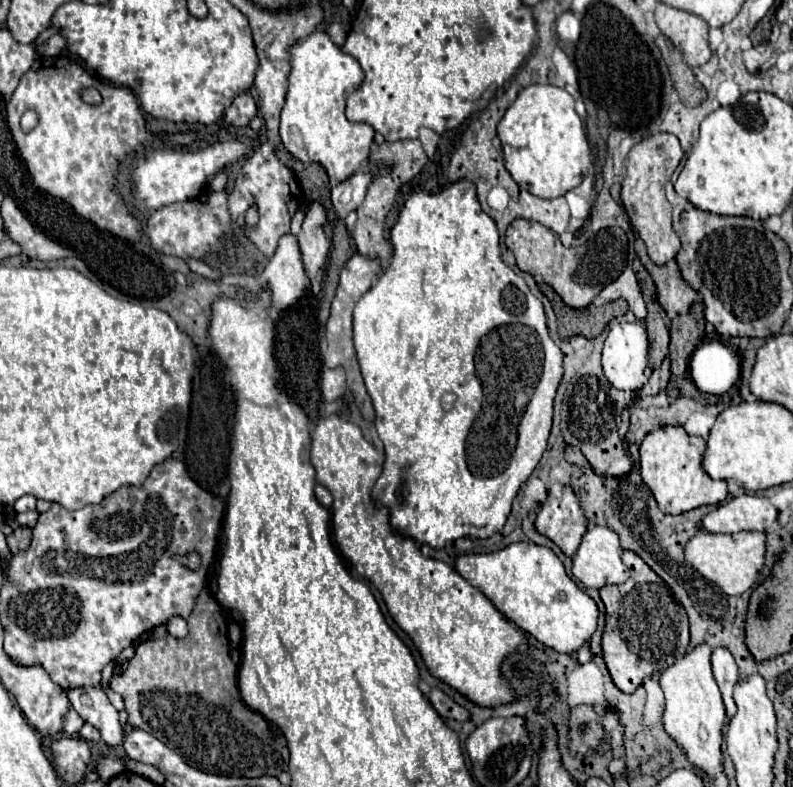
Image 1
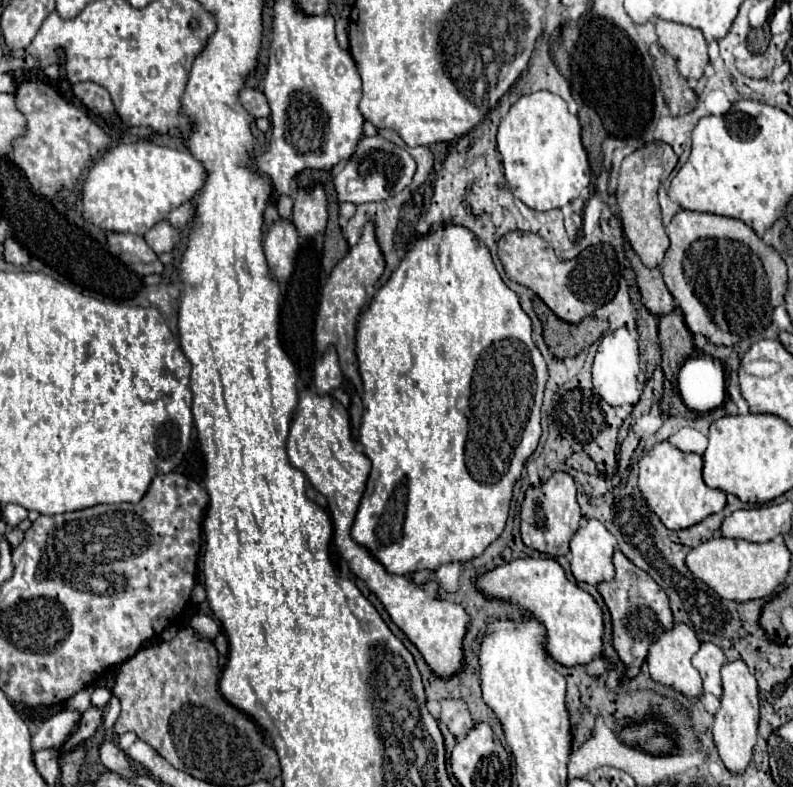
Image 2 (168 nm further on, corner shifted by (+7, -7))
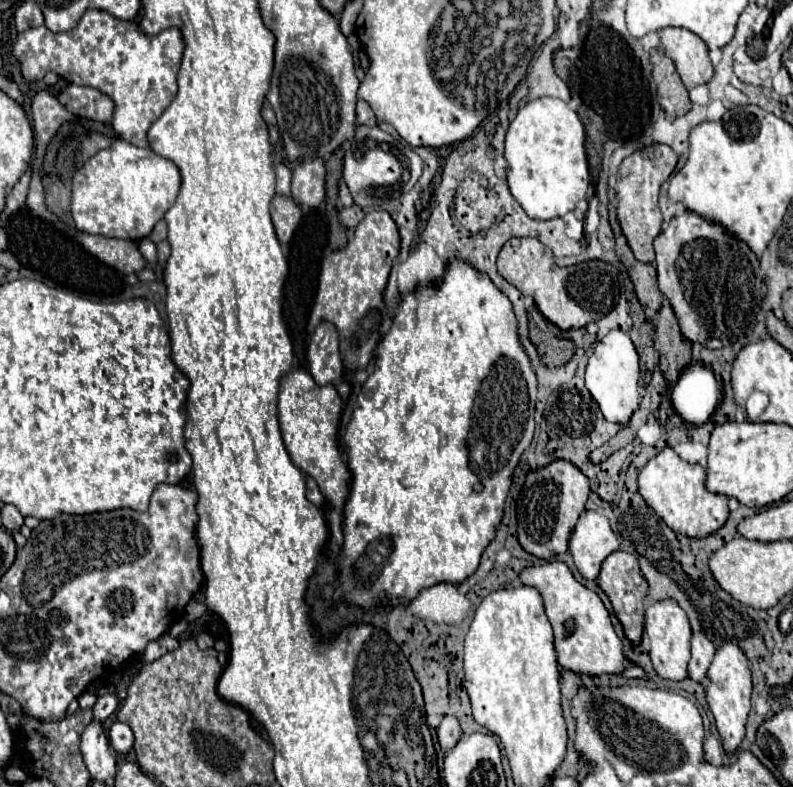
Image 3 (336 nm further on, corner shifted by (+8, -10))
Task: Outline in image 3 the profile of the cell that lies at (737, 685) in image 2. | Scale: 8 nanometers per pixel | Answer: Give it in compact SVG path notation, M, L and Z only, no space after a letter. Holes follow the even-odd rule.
M726 643L724 647L720 647L716 651L716 657L710 665L708 685L706 685L706 701L716 719L716 727L722 737L724 751L728 755L732 755L740 747L742 739L746 737L746 721L748 721L748 713L752 707L750 695L752 695L752 675L748 669L748 659L744 657L744 653L740 651L738 645Z

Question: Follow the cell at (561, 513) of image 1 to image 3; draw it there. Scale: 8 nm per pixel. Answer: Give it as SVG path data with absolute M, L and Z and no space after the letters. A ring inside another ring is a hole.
M552 461L546 467L530 471L518 499L518 541L524 551L550 561L558 553L566 553L572 529L584 511L590 485L588 477L568 461Z

